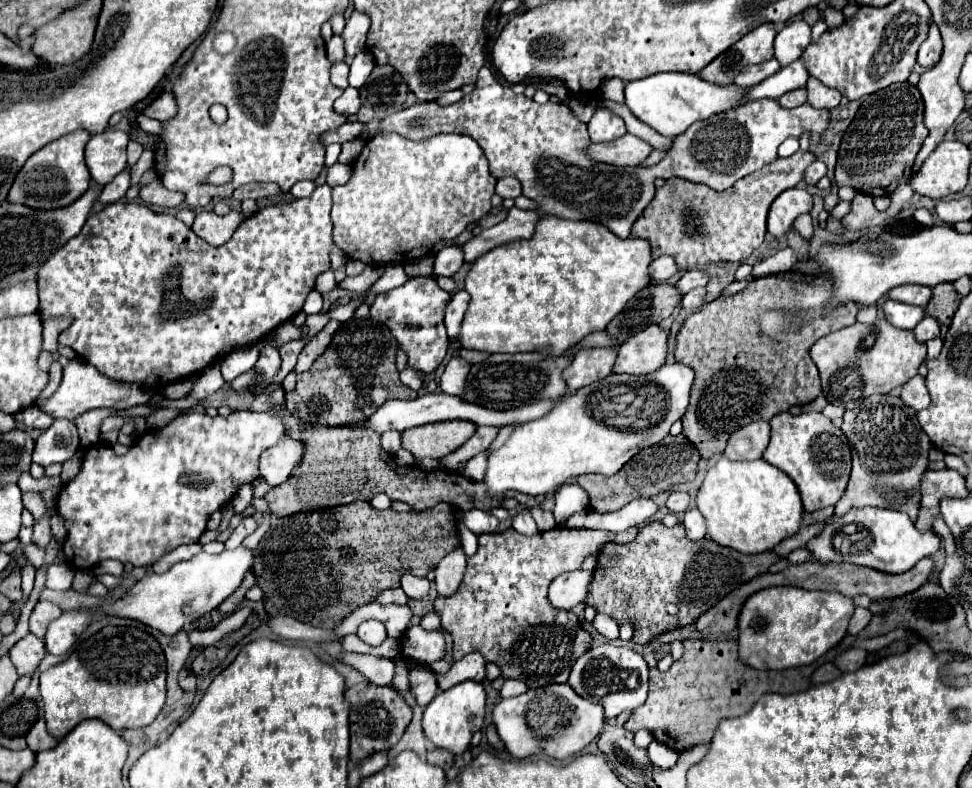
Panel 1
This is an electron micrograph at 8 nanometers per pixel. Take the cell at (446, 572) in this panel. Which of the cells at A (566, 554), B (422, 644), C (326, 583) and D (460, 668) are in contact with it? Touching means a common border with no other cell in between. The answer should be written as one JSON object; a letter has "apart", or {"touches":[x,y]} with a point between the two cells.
{"A":{"touches":[459,583]},"B":"apart","C":{"touches":[445,555]},"D":"apart"}

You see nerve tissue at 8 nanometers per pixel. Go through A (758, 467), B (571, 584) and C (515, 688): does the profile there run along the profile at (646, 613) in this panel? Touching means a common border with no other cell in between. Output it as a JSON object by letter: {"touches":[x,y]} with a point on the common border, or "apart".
{"A":{"touches":[737,549]},"B":{"touches":[589,587]},"C":"apart"}

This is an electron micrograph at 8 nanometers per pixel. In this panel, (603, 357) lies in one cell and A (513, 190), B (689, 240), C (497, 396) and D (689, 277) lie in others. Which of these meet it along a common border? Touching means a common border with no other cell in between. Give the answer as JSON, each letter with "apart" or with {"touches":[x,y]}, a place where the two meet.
{"A":"apart","B":"apart","C":{"touches":[563,375]},"D":"apart"}

